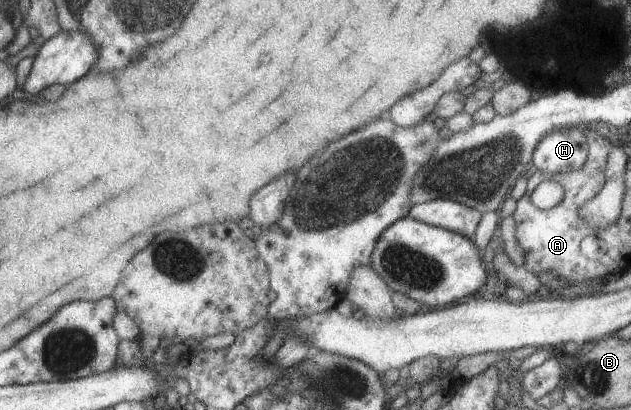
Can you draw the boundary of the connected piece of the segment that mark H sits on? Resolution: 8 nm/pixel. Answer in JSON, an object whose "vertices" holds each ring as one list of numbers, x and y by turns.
{"vertices":[[568,127,553,130,540,138,530,164,538,171,558,174,580,170,586,157,586,137,579,127]]}

